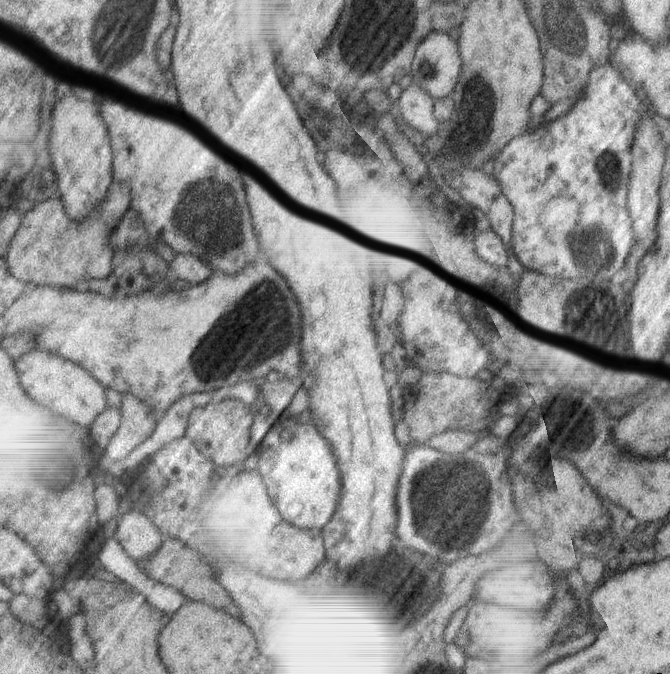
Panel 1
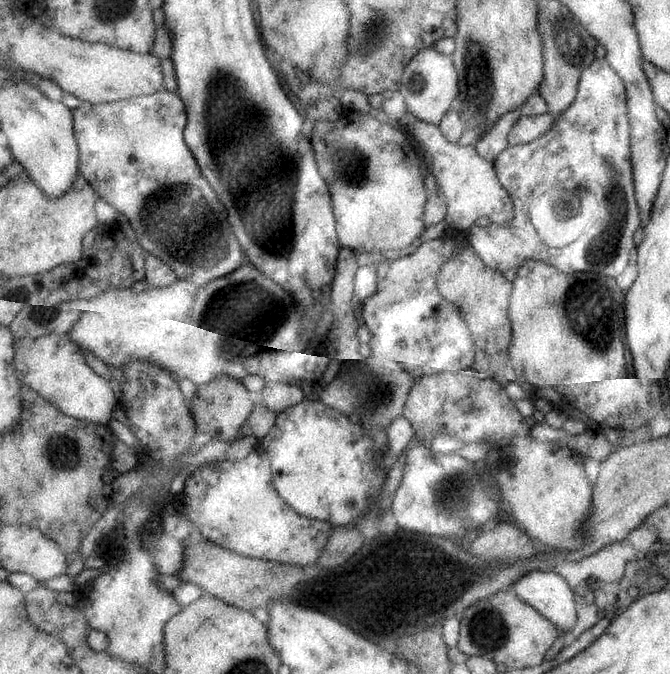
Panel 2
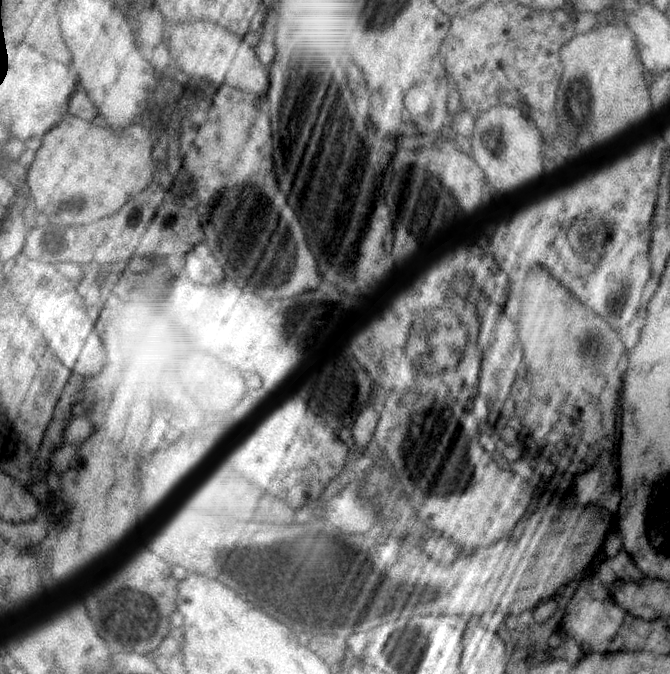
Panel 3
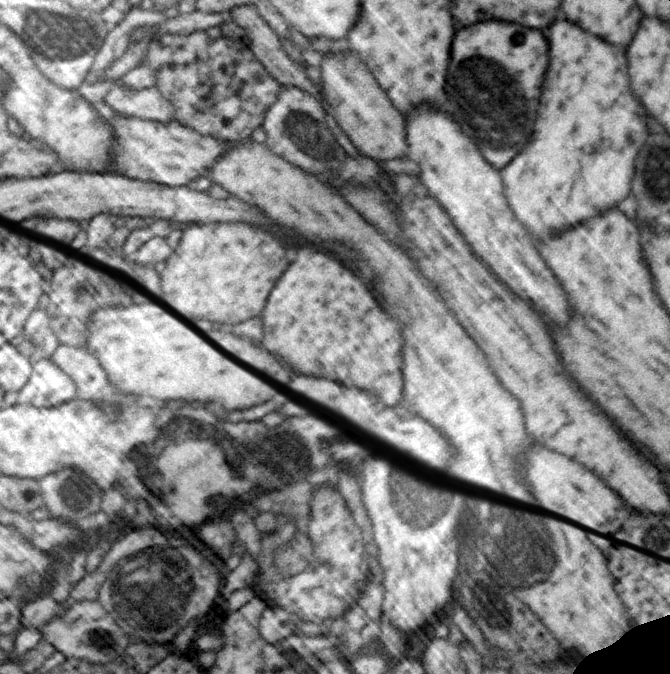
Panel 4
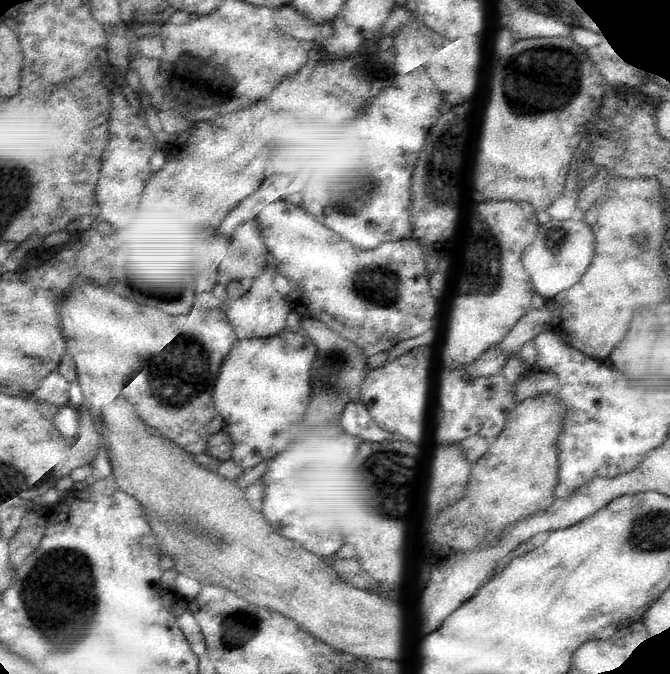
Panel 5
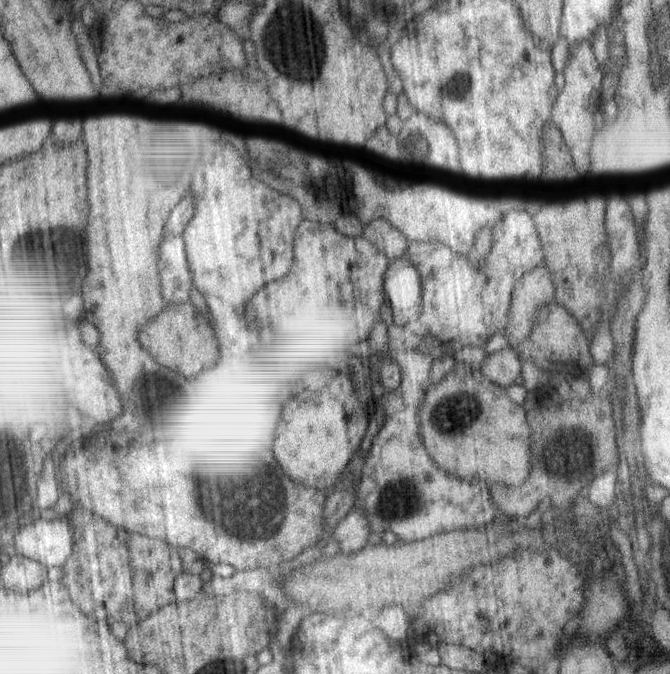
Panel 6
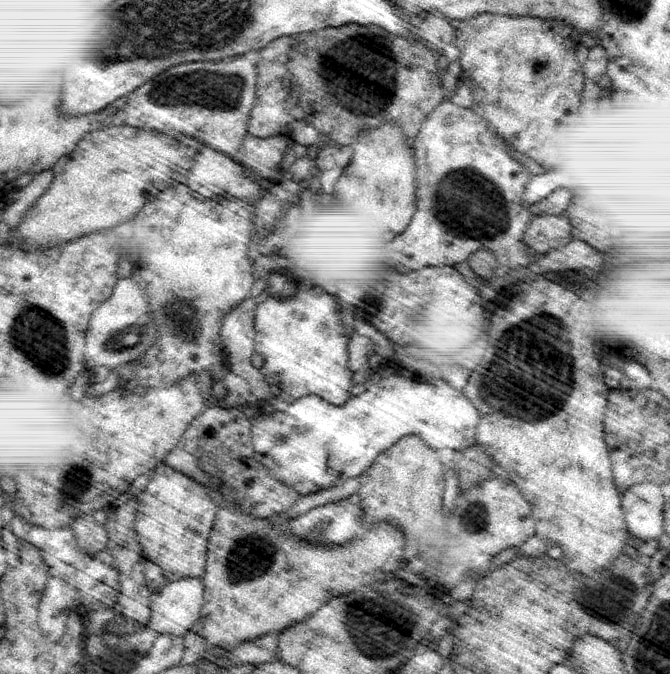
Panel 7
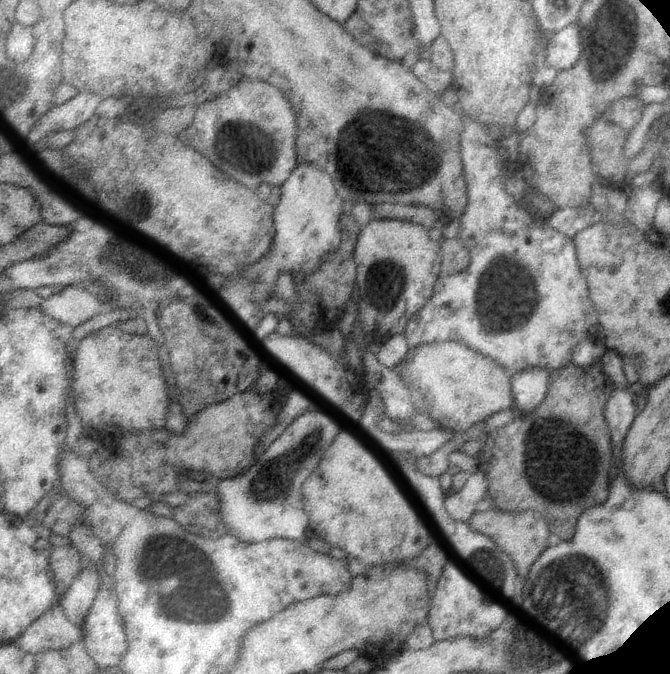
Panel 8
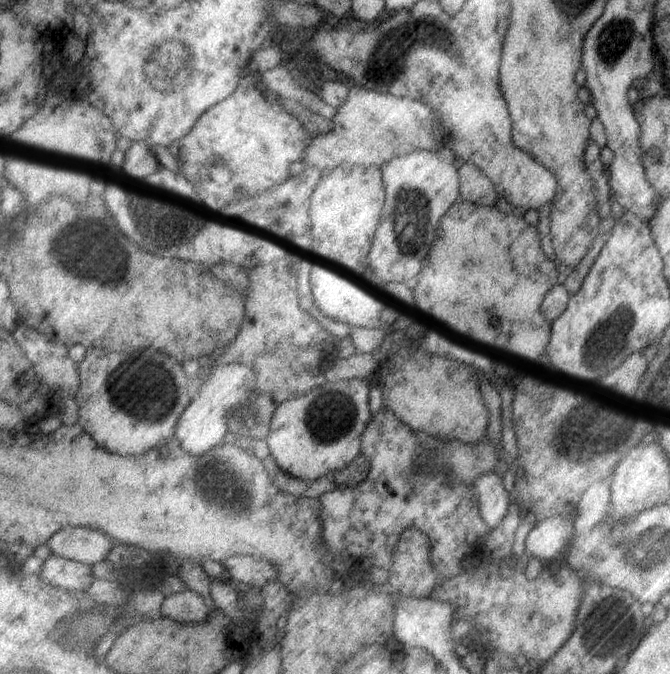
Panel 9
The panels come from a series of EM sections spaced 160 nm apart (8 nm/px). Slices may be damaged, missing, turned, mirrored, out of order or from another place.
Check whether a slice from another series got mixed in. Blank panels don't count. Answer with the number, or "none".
4

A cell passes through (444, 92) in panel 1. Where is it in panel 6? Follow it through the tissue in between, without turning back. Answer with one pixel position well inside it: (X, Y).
(430, 157)

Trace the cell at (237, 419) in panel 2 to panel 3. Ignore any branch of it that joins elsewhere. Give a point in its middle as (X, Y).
(218, 386)

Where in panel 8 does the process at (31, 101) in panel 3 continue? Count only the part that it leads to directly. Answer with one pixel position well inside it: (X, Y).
(4, 214)

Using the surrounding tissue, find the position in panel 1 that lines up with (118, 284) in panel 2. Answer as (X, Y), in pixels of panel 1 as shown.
(146, 291)

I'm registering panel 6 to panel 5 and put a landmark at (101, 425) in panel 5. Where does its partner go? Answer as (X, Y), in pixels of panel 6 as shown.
(244, 589)

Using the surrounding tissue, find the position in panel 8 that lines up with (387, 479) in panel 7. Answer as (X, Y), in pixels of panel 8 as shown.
(220, 238)

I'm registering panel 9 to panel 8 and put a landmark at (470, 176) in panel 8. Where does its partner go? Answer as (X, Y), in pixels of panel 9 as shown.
(296, 544)

